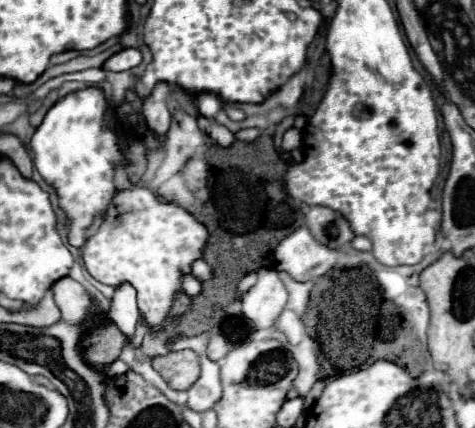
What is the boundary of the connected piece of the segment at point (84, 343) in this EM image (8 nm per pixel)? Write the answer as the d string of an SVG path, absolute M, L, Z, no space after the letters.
M101 323L81 337L81 347L87 363L93 363L93 367L99 371L103 371L105 363L111 363L119 357L125 343L127 337L113 323Z

